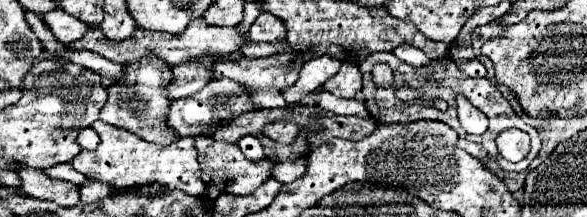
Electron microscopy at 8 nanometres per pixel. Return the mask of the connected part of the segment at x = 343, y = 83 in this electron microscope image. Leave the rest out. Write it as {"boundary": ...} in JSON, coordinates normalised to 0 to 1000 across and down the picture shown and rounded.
{"boundary":[[[583,295],[572,350],[552,387],[552,406],[583,452],[603,452],[610,415],[617,415],[617,341],[606,295]]]}

